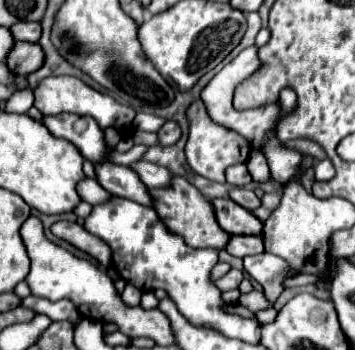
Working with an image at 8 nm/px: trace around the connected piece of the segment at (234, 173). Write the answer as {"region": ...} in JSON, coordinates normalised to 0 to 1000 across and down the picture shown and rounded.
{"region":[[[662,469],[662,474],[639,480],[634,497],[639,497],[639,520],[656,531],[696,531],[707,520],[707,497],[690,469]]]}

